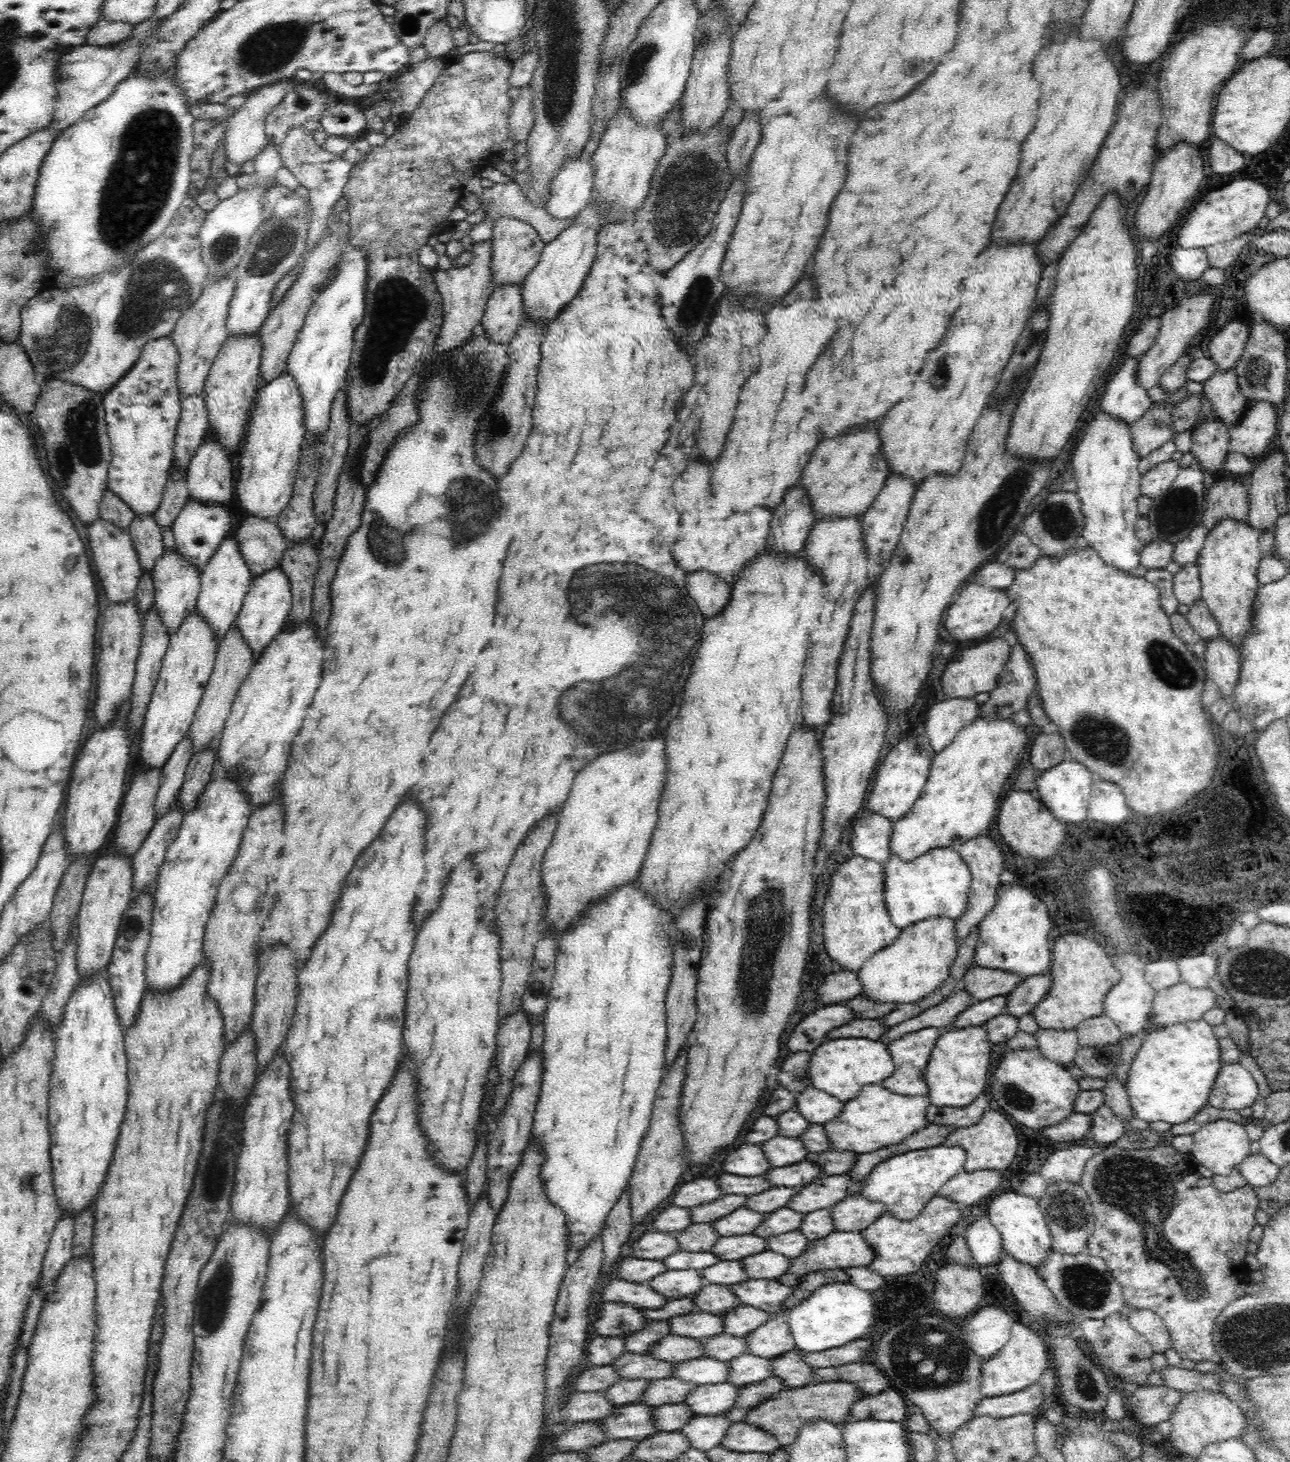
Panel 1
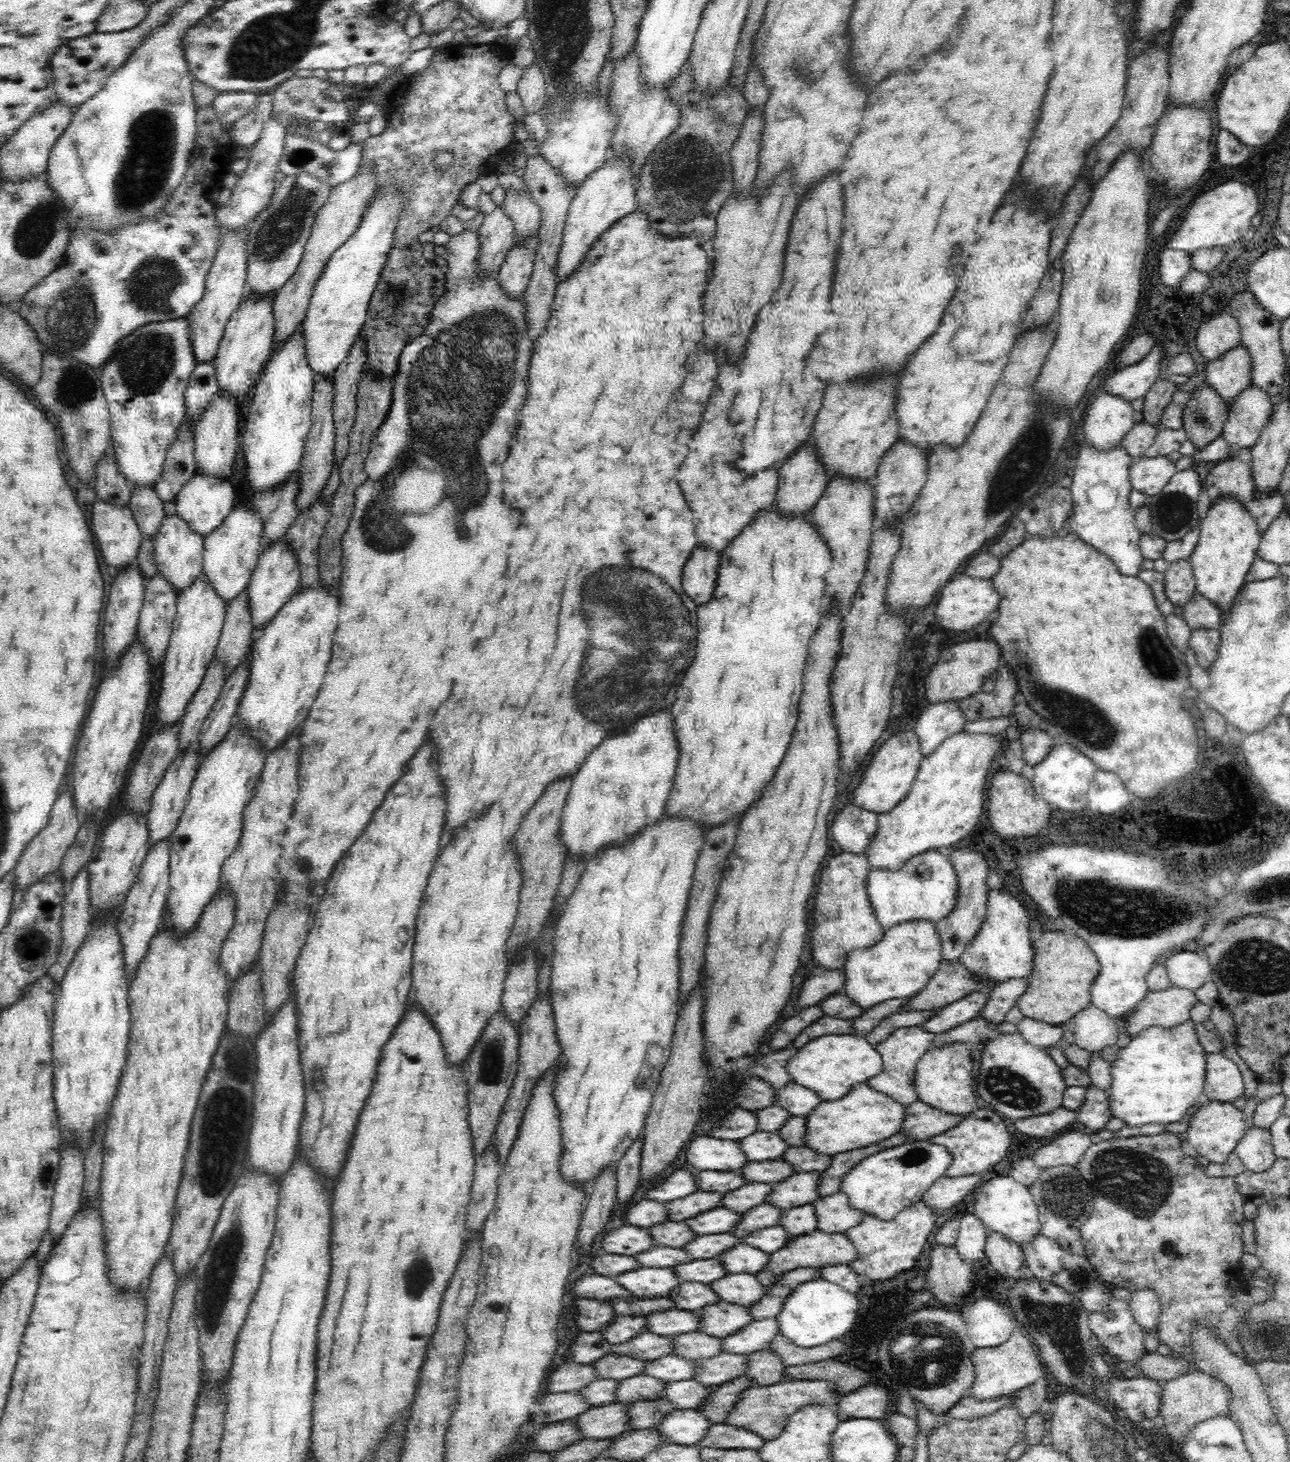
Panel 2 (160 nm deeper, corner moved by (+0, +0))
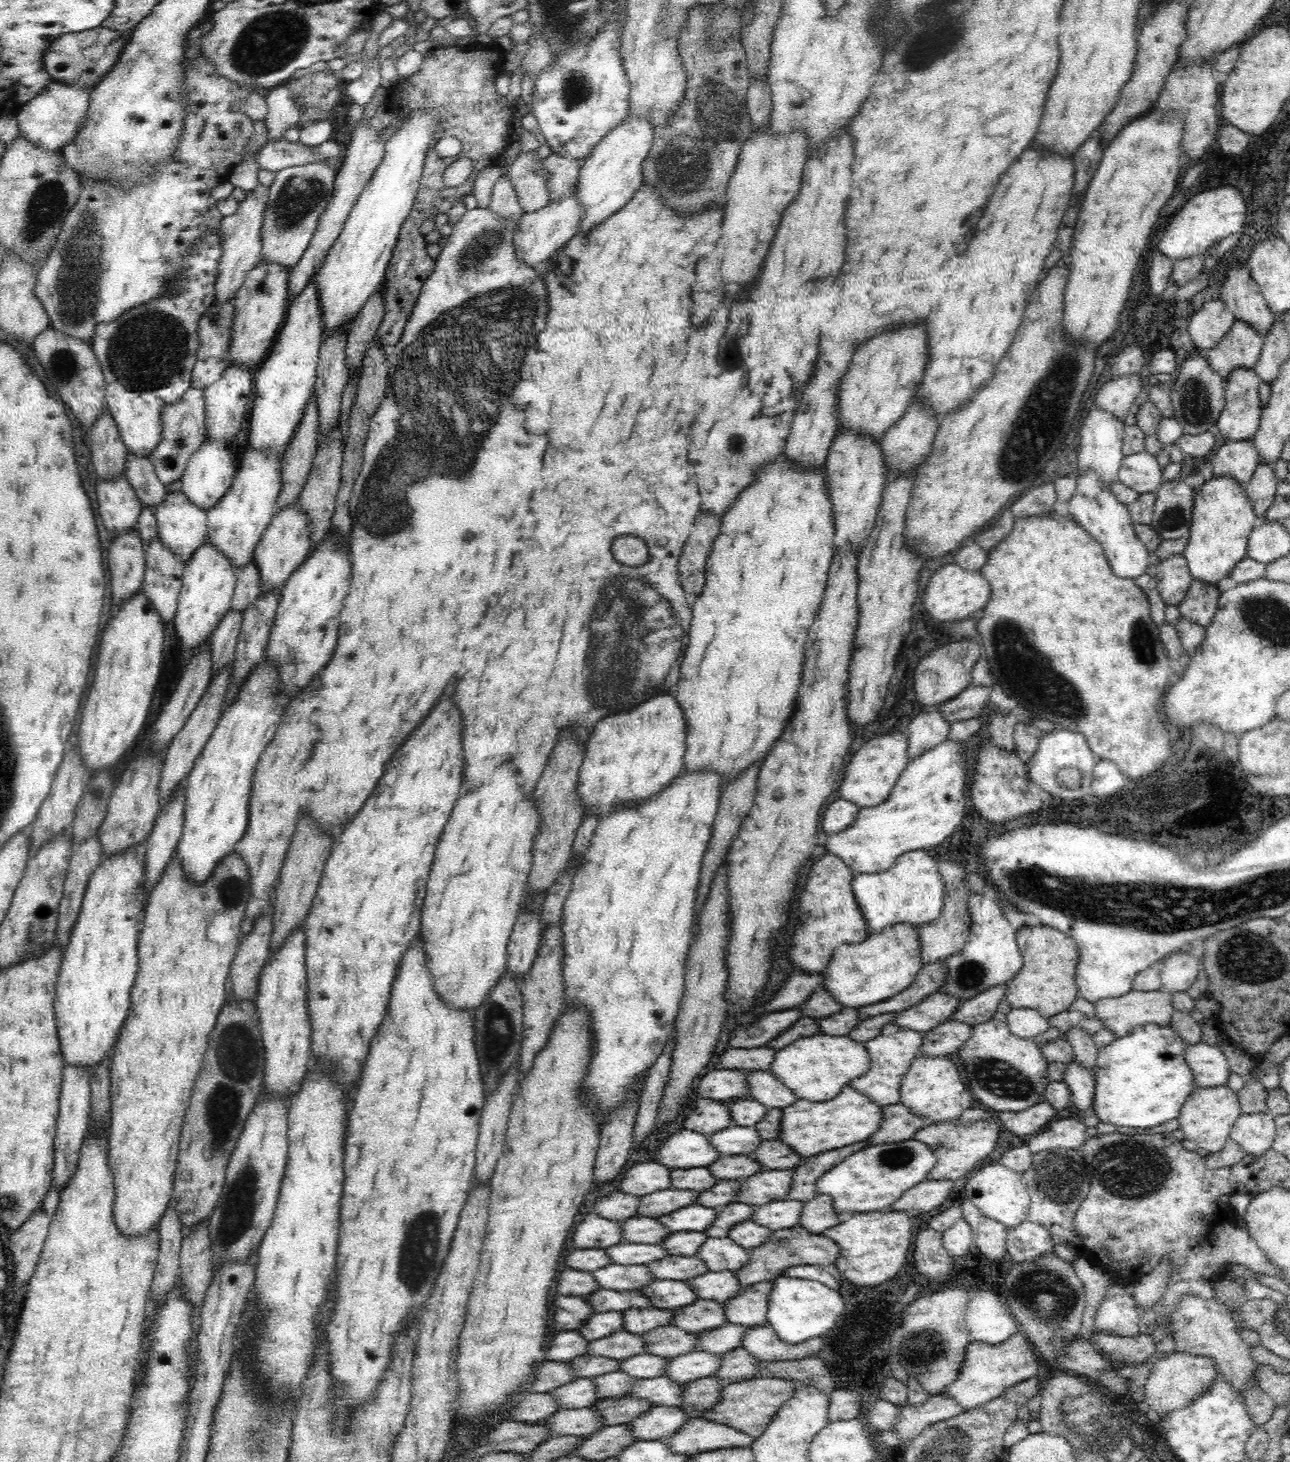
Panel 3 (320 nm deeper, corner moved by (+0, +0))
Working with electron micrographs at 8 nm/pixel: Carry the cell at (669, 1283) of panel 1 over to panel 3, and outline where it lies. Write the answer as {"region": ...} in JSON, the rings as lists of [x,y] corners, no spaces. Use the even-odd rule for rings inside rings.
{"region":[[[610,1263],[604,1268],[591,1272],[591,1275],[600,1286],[618,1292],[640,1291],[643,1286],[655,1281],[655,1276],[651,1270],[648,1270],[647,1265],[641,1264],[624,1266]]]}

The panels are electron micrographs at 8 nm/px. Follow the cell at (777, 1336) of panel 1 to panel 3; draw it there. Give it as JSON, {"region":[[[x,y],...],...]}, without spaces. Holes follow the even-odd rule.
{"region":[[[728,1323],[718,1326],[714,1330],[697,1335],[697,1348],[700,1351],[724,1356],[729,1350],[741,1346],[741,1336],[744,1336],[744,1332],[748,1332],[748,1328],[738,1324]]]}

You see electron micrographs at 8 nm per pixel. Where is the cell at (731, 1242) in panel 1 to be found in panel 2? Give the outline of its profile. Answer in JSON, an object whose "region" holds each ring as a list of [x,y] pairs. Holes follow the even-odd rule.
{"region":[[[705,1234],[696,1235],[690,1243],[684,1245],[684,1250],[694,1259],[708,1260],[722,1254],[735,1244],[744,1243],[743,1238],[736,1238],[733,1234]]]}

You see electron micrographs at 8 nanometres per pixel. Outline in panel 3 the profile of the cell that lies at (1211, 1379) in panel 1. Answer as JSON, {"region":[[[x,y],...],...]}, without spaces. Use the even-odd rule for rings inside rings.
{"region":[[[1094,1330],[1092,1342],[1100,1346],[1102,1352],[1110,1354],[1115,1364],[1123,1365],[1131,1362],[1146,1363],[1150,1356],[1158,1353],[1151,1334],[1138,1334],[1136,1338],[1130,1336],[1115,1336],[1102,1330]]]}

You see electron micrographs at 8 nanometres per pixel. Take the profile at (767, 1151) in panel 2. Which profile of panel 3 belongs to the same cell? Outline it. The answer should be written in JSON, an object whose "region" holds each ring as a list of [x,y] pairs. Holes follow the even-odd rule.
{"region":[[[730,1125],[708,1135],[711,1146],[722,1155],[750,1155],[763,1141],[754,1127]]]}

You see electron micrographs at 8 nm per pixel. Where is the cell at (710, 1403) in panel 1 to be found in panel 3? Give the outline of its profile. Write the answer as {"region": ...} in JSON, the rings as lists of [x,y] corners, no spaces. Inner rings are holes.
{"region":[[[665,1376],[636,1379],[629,1397],[647,1400],[656,1406],[679,1407],[682,1402],[683,1385]]]}

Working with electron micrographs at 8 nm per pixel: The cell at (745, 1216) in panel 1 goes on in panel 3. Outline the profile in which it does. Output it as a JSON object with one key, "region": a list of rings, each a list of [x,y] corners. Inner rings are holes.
{"region":[[[694,1203],[683,1206],[670,1214],[663,1214],[657,1219],[673,1232],[704,1232],[714,1222],[718,1209],[706,1208]]]}

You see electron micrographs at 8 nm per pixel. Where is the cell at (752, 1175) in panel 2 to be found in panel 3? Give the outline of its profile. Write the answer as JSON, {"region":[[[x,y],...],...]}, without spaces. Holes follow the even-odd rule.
{"region":[[[722,1155],[707,1167],[719,1180],[744,1180],[766,1169],[749,1155]]]}

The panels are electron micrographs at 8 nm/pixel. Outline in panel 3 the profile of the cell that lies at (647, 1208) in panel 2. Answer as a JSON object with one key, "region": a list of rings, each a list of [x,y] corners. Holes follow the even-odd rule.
{"region":[[[616,1190],[606,1194],[606,1196],[600,1196],[592,1206],[594,1206],[594,1212],[601,1217],[620,1222],[638,1215],[638,1201],[638,1196],[624,1194]]]}

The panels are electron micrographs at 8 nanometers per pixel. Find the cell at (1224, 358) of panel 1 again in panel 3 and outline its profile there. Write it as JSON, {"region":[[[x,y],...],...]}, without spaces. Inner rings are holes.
{"region":[[[1212,299],[1189,318],[1188,333],[1199,351],[1212,350],[1236,319],[1222,299]]]}

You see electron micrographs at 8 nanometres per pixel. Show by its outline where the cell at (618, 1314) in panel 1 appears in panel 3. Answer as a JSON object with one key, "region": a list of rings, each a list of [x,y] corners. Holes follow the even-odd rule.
{"region":[[[554,1295],[551,1300],[556,1331],[579,1331],[580,1326],[596,1312],[580,1296]]]}

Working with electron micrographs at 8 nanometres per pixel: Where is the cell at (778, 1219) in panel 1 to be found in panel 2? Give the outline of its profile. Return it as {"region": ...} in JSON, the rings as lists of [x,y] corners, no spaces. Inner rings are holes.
{"region":[[[768,1203],[759,1204],[756,1208],[741,1213],[739,1221],[729,1233],[736,1238],[743,1238],[746,1234],[754,1233],[756,1230],[779,1225],[780,1215],[781,1209],[778,1206]]]}

